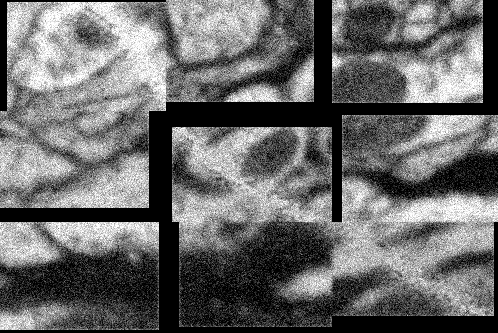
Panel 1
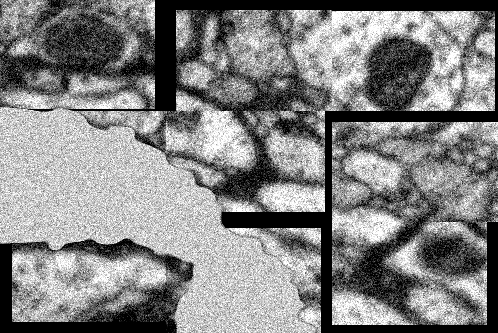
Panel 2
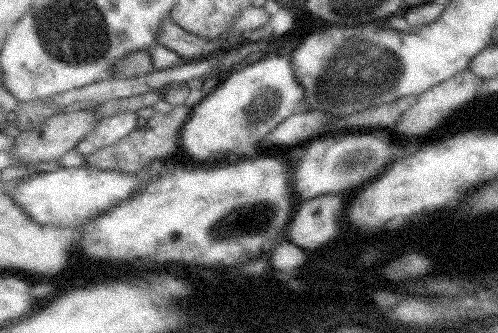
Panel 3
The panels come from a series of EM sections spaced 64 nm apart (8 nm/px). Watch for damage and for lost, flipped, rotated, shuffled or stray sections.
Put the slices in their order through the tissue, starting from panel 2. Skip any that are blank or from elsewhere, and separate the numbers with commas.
2, 3, 1

